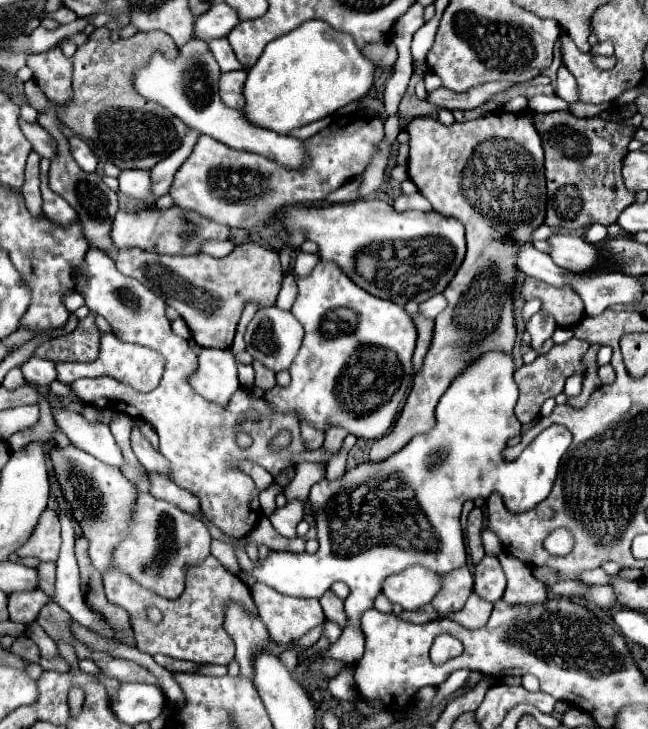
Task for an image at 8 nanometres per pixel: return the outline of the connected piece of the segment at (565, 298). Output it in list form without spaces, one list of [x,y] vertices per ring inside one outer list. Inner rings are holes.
[[[526,277],[520,291],[526,301],[540,297],[542,311],[550,313],[556,319],[558,327],[574,327],[580,317],[584,317],[584,303],[570,287],[552,287],[534,277]]]

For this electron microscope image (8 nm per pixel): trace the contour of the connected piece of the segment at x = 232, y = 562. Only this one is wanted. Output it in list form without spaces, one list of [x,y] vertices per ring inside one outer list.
[[[214,539],[212,541],[212,551],[210,551],[230,573],[238,573],[238,561],[236,561],[236,555],[234,555],[234,547],[224,543],[224,541],[218,541]]]

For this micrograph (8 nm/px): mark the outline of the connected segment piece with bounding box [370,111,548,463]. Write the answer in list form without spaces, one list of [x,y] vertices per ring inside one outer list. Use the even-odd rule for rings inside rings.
[[[496,111],[474,121],[464,121],[464,123],[456,121],[452,125],[442,125],[440,121],[432,117],[416,117],[406,127],[406,131],[408,129],[410,129],[408,175],[416,183],[420,193],[430,201],[434,211],[444,213],[448,217],[456,217],[464,223],[468,251],[466,251],[466,259],[460,271],[450,281],[448,289],[444,289],[448,307],[436,317],[434,339],[424,359],[424,367],[416,375],[414,387],[394,427],[384,437],[374,441],[370,449],[372,463],[386,461],[404,445],[408,445],[408,441],[414,435],[428,433],[436,425],[436,403],[440,401],[442,393],[448,389],[452,379],[460,373],[460,369],[464,369],[466,365],[470,365],[474,359],[478,359],[482,353],[488,353],[488,351],[512,353],[514,339],[516,339],[512,287],[516,285],[516,277],[520,271],[516,263],[516,257],[518,257],[516,253],[520,251],[522,245],[532,243],[532,233],[544,223],[546,203],[548,203],[542,137],[538,129],[534,127],[532,117],[526,111],[518,111],[518,113]]]

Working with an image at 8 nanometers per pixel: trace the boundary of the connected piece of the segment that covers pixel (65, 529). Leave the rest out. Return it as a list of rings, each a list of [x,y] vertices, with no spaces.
[[[60,515],[62,523],[62,549],[60,557],[56,561],[58,571],[56,571],[56,603],[64,607],[74,621],[78,621],[82,627],[94,631],[96,635],[104,639],[112,639],[116,643],[124,643],[118,631],[108,623],[108,619],[90,609],[84,601],[84,595],[80,593],[80,571],[78,563],[74,557],[74,529],[72,521],[64,515]]]

